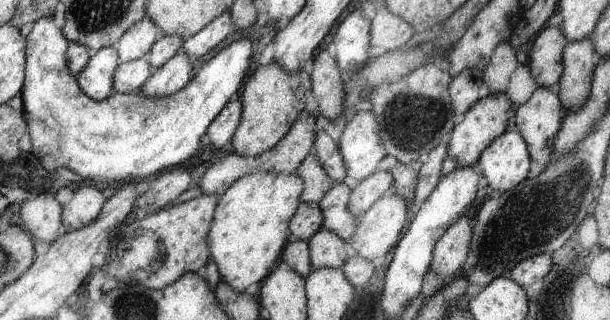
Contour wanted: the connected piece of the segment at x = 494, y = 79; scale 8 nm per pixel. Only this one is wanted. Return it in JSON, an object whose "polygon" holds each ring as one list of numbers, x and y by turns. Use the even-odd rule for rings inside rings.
{"polygon":[[503,40,493,50,489,63,482,69,491,94,506,93,512,71,517,67,516,51,509,40]]}

